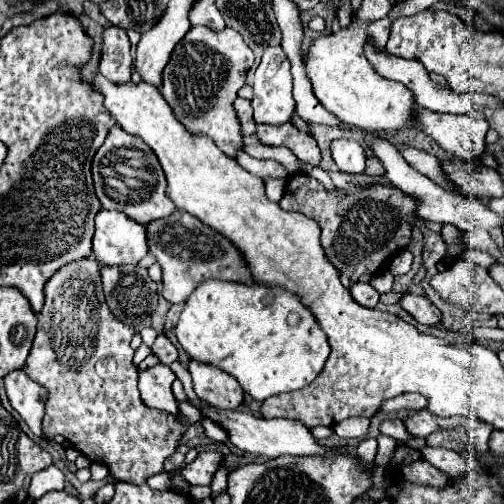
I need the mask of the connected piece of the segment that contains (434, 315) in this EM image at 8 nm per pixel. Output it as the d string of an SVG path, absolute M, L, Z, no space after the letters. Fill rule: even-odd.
M402 294L400 300L402 308L412 314L420 324L426 326L436 326L442 320L442 312L424 296L416 296L416 294Z

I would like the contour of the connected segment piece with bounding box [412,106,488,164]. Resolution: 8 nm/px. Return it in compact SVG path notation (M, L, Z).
M416 106L412 122L454 158L480 164L478 160L484 152L484 136L488 132L488 122L482 112L464 114L464 118L458 118L456 114L436 114Z

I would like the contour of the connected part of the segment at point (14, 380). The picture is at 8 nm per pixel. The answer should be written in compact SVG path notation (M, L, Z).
M14 370L8 376L4 376L4 384L12 408L22 416L22 420L36 436L44 436L42 418L44 418L44 400L48 398L48 390L30 380L24 370Z

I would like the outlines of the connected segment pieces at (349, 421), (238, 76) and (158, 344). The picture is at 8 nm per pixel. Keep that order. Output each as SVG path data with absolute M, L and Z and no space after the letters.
M346 418L338 424L334 424L334 432L340 438L362 438L362 436L366 436L368 426L370 426L368 418Z
M194 26L192 32L176 44L162 72L162 96L172 106L176 118L190 132L210 136L230 158L242 148L240 124L232 104L238 90L246 84L246 72L252 64L254 54L236 30L224 28L222 32L212 32L206 26Z
M160 334L154 344L152 344L152 354L160 360L160 364L172 364L176 358L178 358L178 350L176 346L164 336Z

